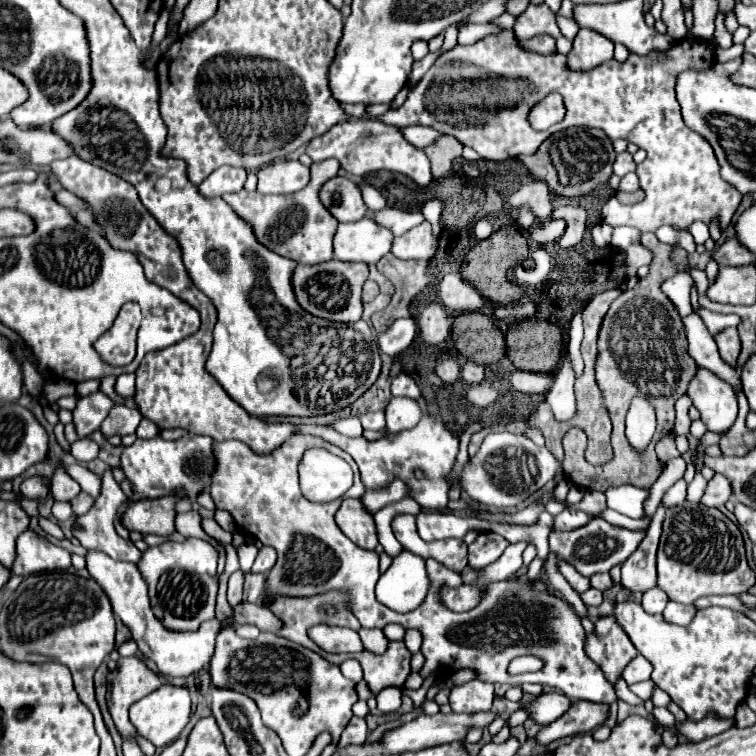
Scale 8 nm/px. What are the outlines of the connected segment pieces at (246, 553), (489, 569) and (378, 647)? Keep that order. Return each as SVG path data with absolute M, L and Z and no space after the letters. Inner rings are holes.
M244 542L236 548L236 552L238 552L238 560L240 560L240 570L250 570L254 564L254 558L258 554L258 548L250 542Z
M510 544L504 554L500 556L498 562L490 564L481 570L473 570L469 565L462 571L461 576L463 583L475 586L487 586L490 583L498 582L512 576L522 566L522 552L526 544Z
M360 628L358 634L360 634L360 638L362 638L364 648L370 650L370 652L380 654L380 652L384 652L386 646L388 646L388 640L386 640L386 636L384 636L384 632L382 632L380 628Z

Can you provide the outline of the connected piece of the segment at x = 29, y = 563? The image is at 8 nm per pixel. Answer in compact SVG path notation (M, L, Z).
M32 530L20 534L16 552L18 556L14 560L12 572L18 576L28 576L44 570L68 570L72 566L68 550L54 546Z

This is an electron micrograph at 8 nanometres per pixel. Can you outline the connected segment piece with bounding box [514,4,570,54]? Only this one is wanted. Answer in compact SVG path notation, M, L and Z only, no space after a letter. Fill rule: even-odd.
M542 4L542 6L528 6L526 12L522 12L516 20L516 26L514 26L514 32L518 38L530 38L530 36L536 36L536 34L548 34L556 40L556 46L562 54L568 54L570 52L570 40L566 40L558 26L556 26L556 18L554 18L554 12Z

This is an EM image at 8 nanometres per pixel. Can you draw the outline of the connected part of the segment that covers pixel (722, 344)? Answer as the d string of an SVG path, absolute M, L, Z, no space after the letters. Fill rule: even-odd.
M728 328L722 334L716 336L716 344L720 348L720 356L724 362L728 362L732 368L738 366L738 356L742 350L740 338L738 338L738 330L736 328Z

